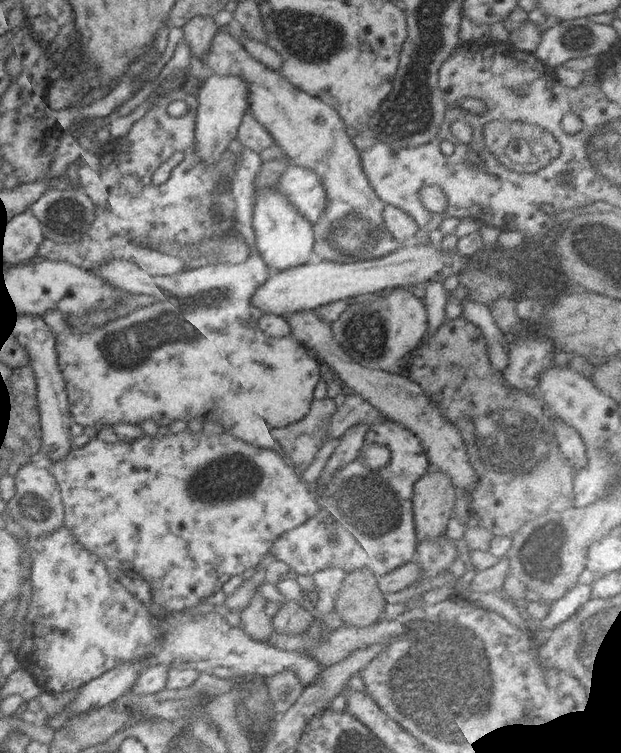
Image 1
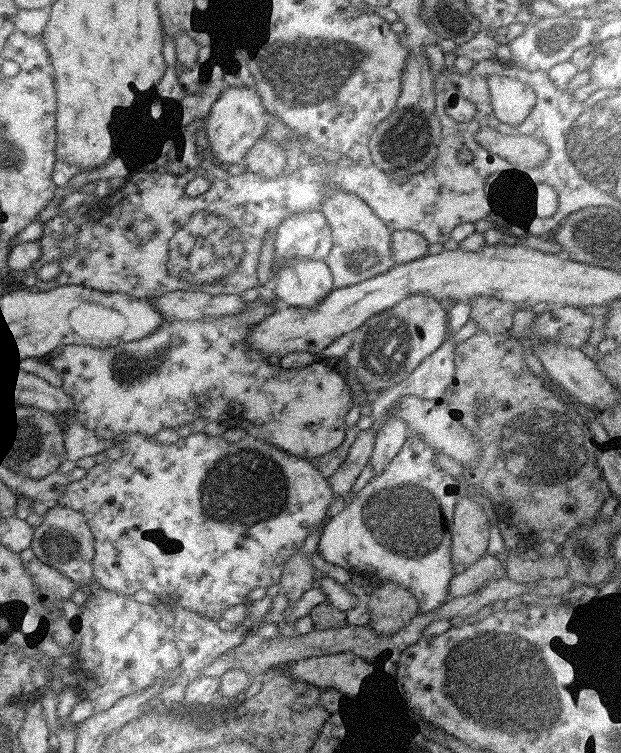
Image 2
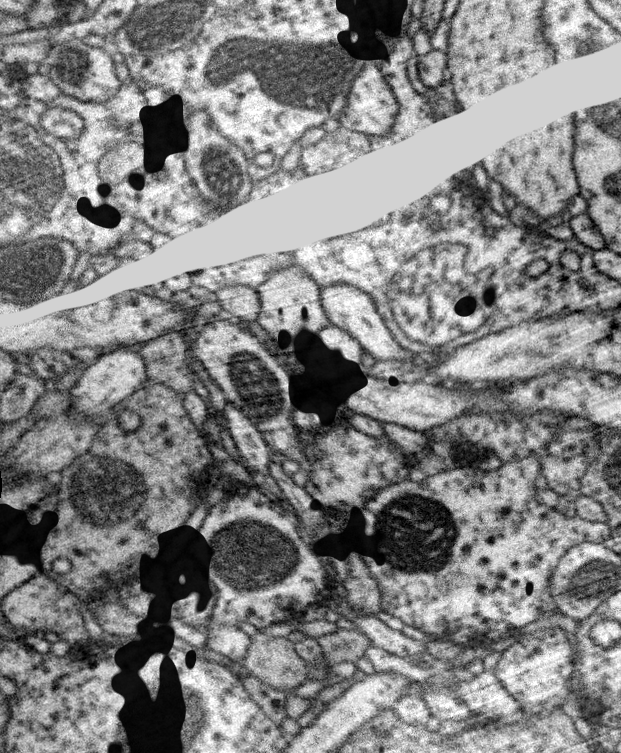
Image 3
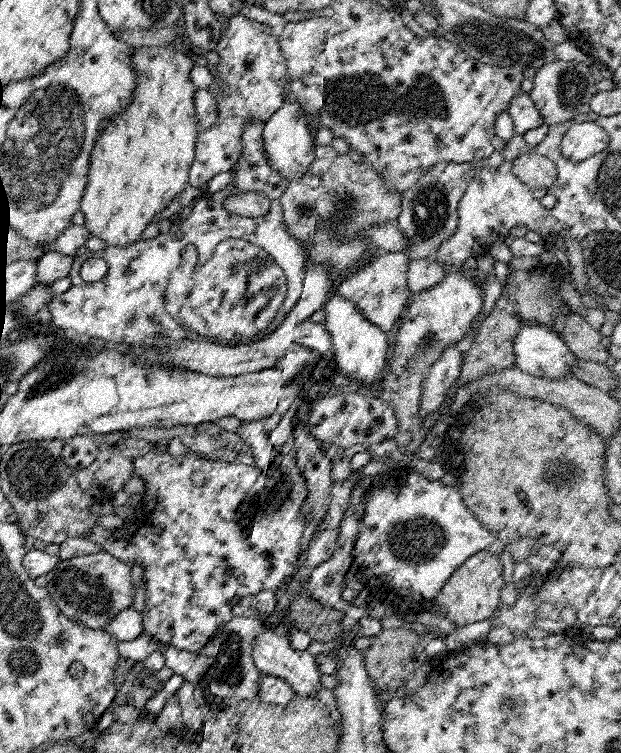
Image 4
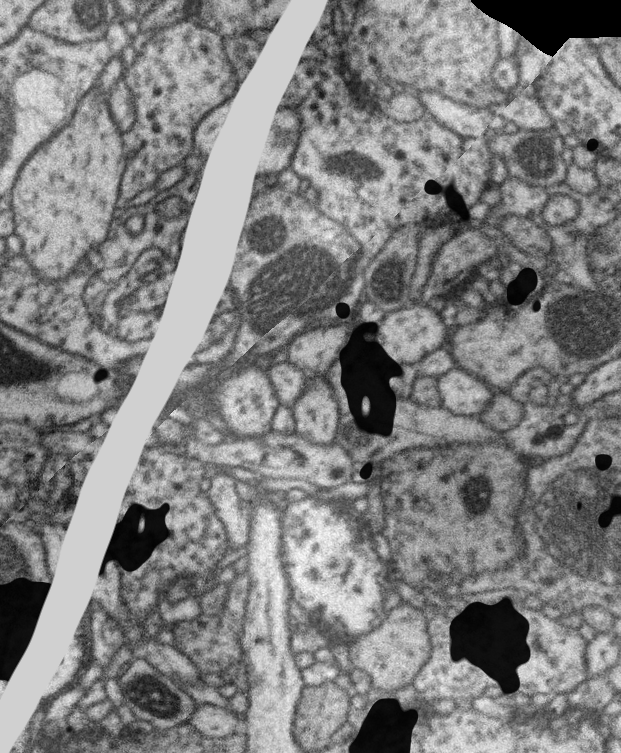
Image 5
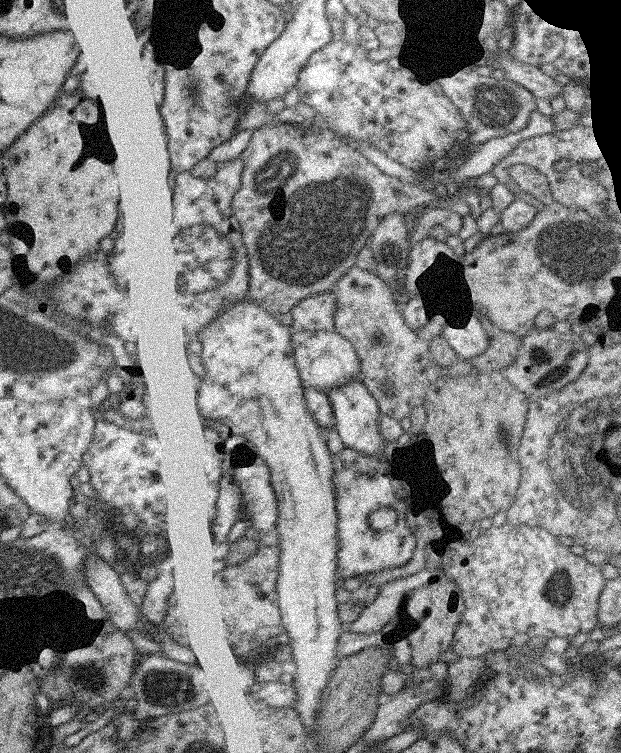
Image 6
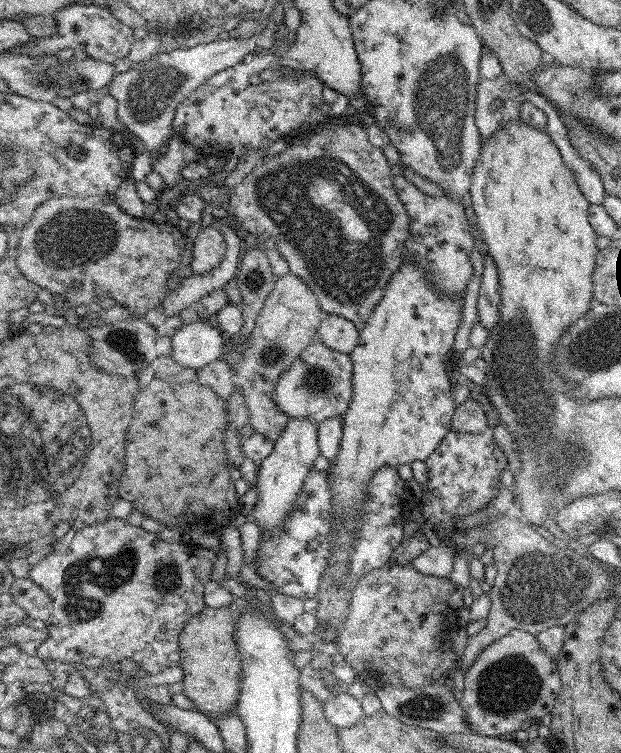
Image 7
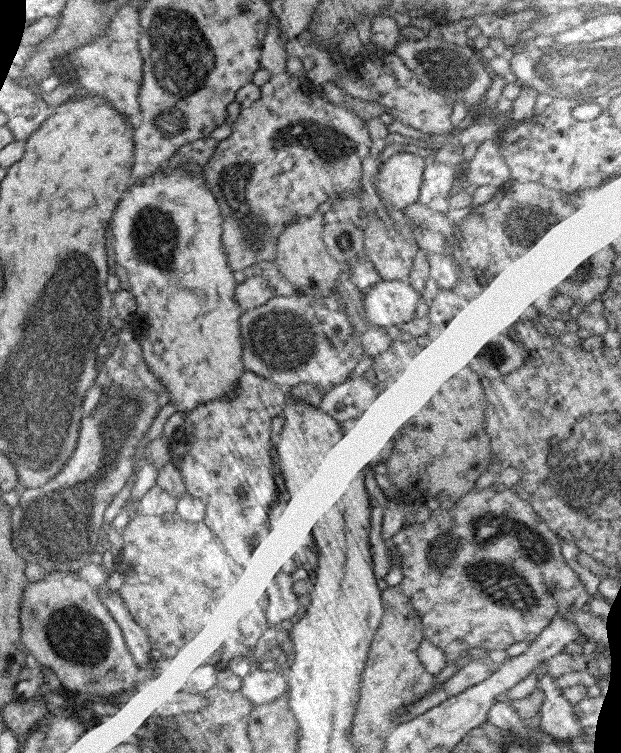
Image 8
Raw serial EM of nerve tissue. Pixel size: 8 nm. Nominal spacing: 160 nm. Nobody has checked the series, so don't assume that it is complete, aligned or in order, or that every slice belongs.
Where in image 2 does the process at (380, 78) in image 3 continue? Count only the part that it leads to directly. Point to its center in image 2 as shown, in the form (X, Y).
(236, 122)

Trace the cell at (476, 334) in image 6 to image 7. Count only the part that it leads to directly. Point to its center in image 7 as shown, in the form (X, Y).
(195, 346)

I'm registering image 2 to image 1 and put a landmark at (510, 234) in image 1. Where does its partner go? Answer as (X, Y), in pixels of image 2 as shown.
(522, 240)

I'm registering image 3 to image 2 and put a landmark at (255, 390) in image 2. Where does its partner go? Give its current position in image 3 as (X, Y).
(399, 447)

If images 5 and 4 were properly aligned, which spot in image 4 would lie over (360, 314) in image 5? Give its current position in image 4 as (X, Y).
(394, 271)

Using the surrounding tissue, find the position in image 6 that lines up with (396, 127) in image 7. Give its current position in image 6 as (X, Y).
(234, 111)

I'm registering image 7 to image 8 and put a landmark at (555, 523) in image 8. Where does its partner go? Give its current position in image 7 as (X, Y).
(72, 503)

